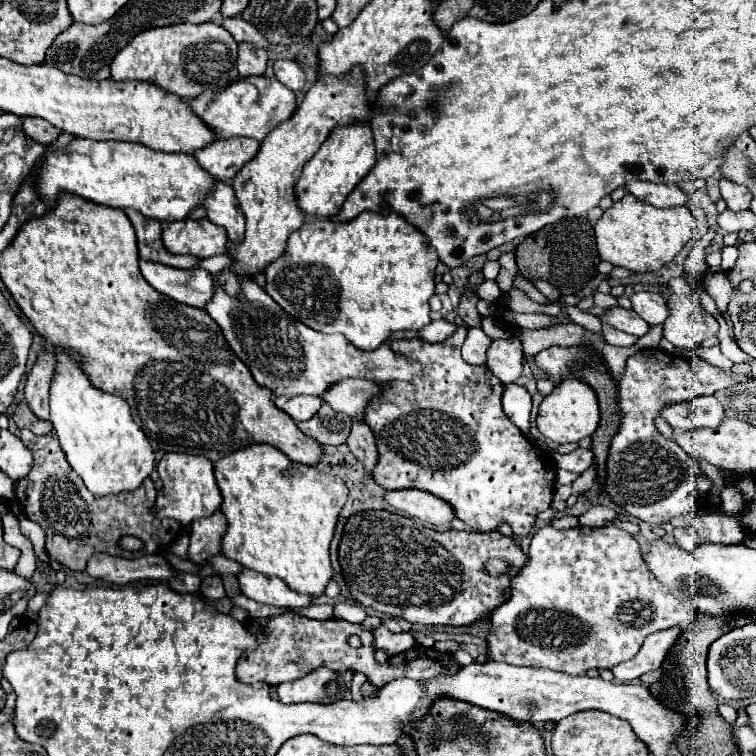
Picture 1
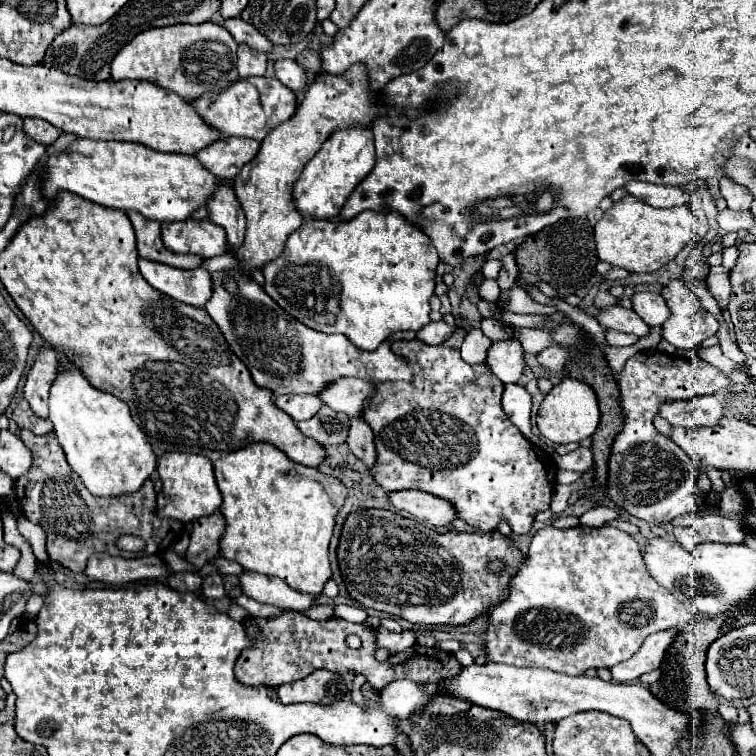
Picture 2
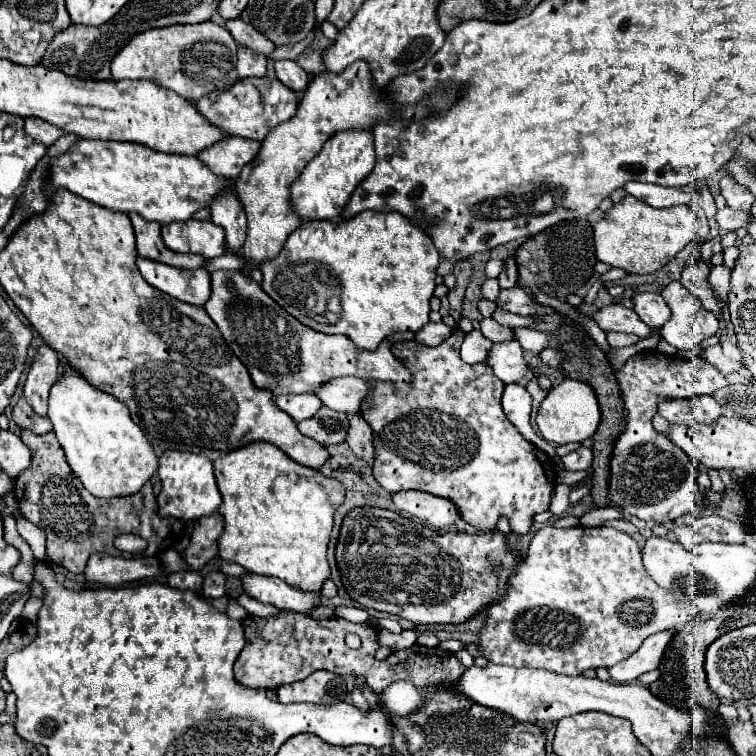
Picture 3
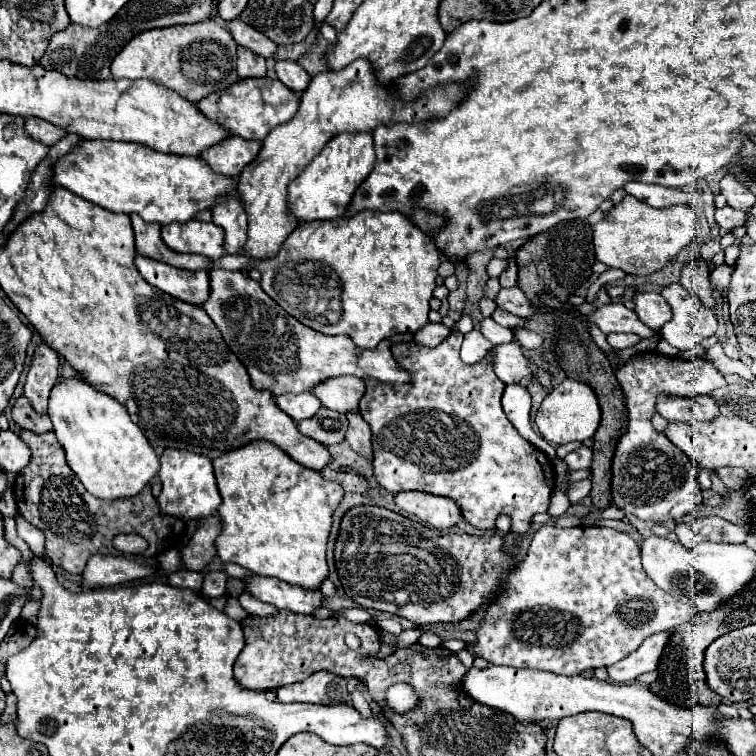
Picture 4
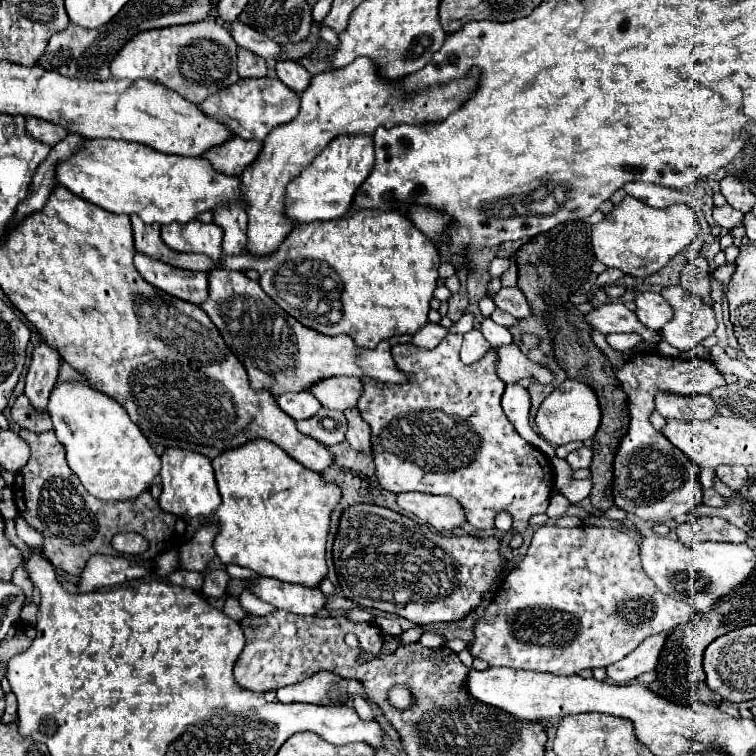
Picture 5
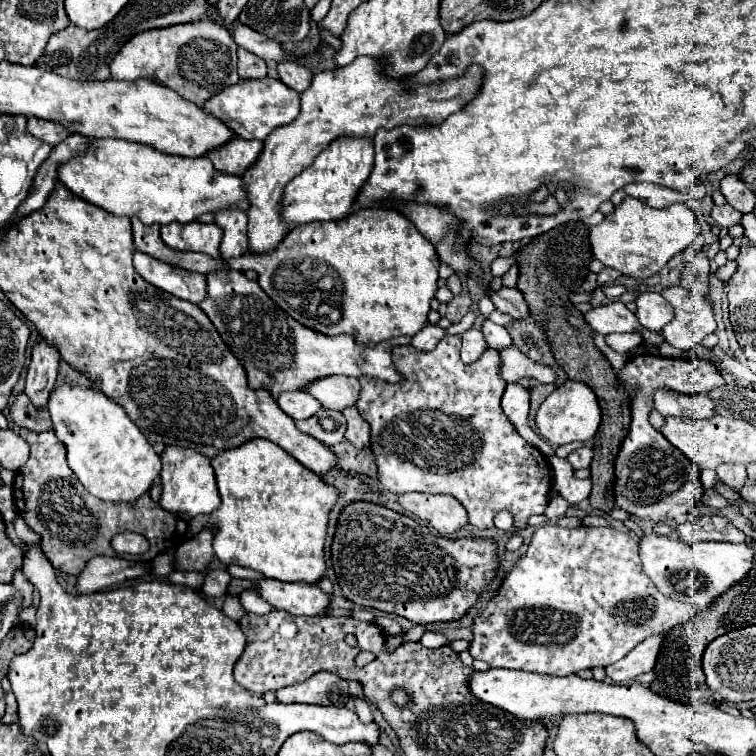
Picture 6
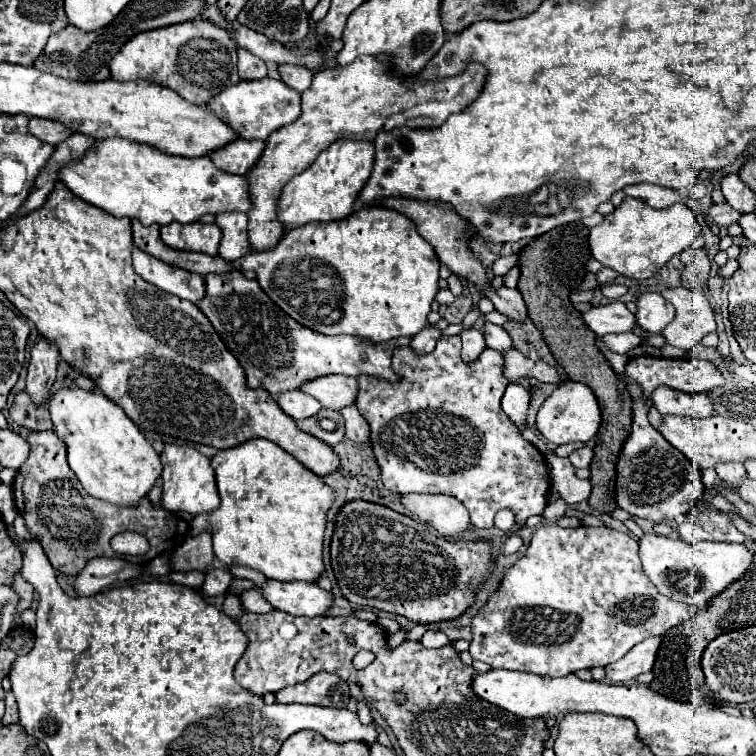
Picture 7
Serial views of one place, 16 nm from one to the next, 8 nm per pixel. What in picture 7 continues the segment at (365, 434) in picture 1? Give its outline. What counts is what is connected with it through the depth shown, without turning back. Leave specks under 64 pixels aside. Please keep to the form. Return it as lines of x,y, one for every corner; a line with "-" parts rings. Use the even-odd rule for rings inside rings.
346,406
342,410
338,410
344,418
344,428
346,428
346,438
362,444
362,442
368,442
368,436
370,436
370,428
368,428
368,422
360,416
360,412
356,410
356,406

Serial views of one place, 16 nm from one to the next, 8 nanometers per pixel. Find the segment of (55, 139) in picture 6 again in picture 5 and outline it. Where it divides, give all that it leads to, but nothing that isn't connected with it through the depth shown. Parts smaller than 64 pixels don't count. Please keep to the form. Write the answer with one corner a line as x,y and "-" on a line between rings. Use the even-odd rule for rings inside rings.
28,118
26,128
36,140
40,140
44,144
50,144
50,146
58,144
60,140
64,140
68,136
68,130
64,130
62,126
46,122
46,120
40,120
40,118

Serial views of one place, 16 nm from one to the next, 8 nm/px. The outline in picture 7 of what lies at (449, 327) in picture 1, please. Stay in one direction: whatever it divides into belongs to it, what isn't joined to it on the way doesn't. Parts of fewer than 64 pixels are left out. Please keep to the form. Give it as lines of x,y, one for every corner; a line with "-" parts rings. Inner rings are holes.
424,328
424,332
418,332
416,336
412,336
412,342
410,342
410,348
424,356
424,354
430,354
436,346
436,340
440,338
440,330
434,330
434,328

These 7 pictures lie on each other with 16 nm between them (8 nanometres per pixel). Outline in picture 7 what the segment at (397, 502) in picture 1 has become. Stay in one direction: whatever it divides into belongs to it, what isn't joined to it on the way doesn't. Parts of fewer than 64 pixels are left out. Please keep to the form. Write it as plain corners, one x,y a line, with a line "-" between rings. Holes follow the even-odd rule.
408,494
400,502
422,522
430,524
440,536
458,540
472,524
470,514
460,500
448,494

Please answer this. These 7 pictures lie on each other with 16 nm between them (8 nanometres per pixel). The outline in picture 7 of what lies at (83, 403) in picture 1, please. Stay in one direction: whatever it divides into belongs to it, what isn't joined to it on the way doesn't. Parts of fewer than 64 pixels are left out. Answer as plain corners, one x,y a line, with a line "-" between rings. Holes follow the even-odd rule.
62,388
50,402
54,432
66,440
68,464
88,494
122,508
136,508
162,476
162,462
152,444
124,410
98,392

